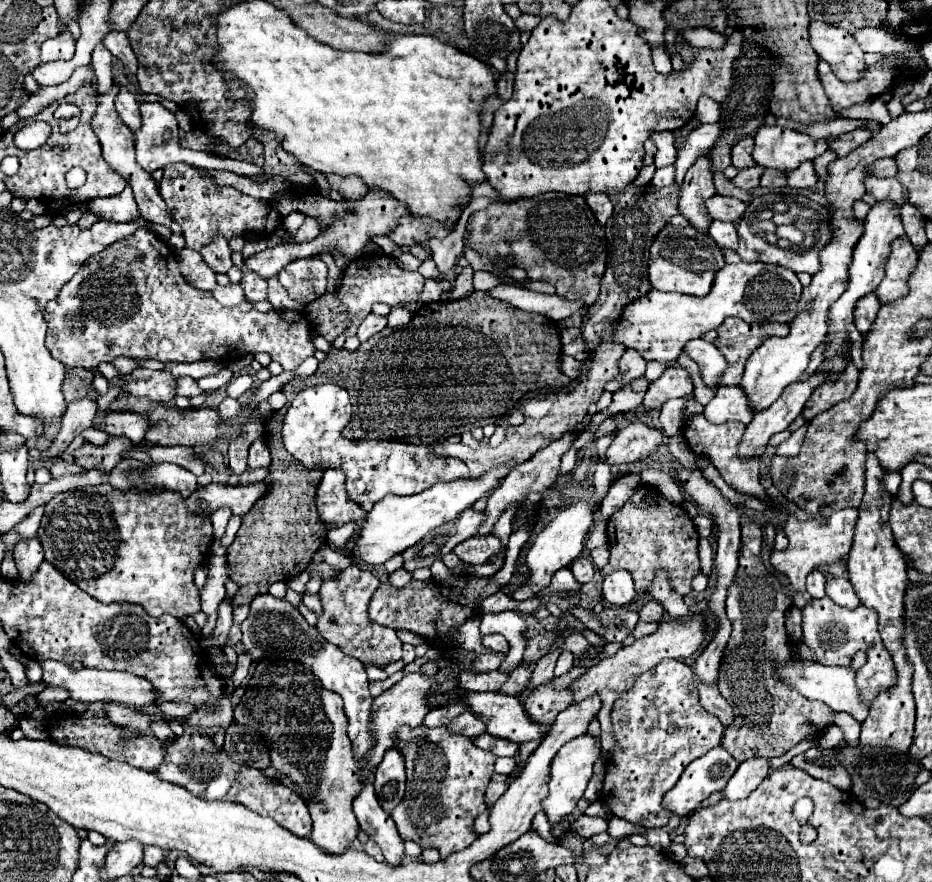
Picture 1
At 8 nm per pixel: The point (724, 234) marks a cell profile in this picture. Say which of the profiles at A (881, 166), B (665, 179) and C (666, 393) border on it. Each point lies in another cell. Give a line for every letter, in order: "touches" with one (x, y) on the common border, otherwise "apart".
A: apart
B: apart
C: apart

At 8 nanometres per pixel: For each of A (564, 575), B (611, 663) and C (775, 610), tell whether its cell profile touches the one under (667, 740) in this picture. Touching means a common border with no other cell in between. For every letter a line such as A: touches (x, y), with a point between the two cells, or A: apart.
A: apart
B: touches (646, 671)
C: touches (722, 736)

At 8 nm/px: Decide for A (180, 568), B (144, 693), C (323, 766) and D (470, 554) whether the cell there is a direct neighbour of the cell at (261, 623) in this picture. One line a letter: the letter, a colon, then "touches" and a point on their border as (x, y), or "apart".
A: apart
B: apart
C: touches (323, 687)
D: apart

